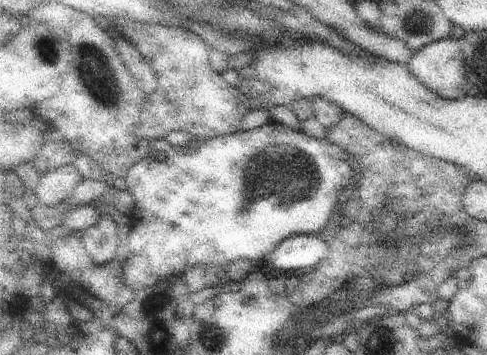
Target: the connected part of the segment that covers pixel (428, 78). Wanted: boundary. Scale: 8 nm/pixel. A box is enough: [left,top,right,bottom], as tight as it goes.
[408,36,470,101]

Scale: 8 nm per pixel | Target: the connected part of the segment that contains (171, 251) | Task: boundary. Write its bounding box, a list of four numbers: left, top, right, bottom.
[123,120,353,292]

